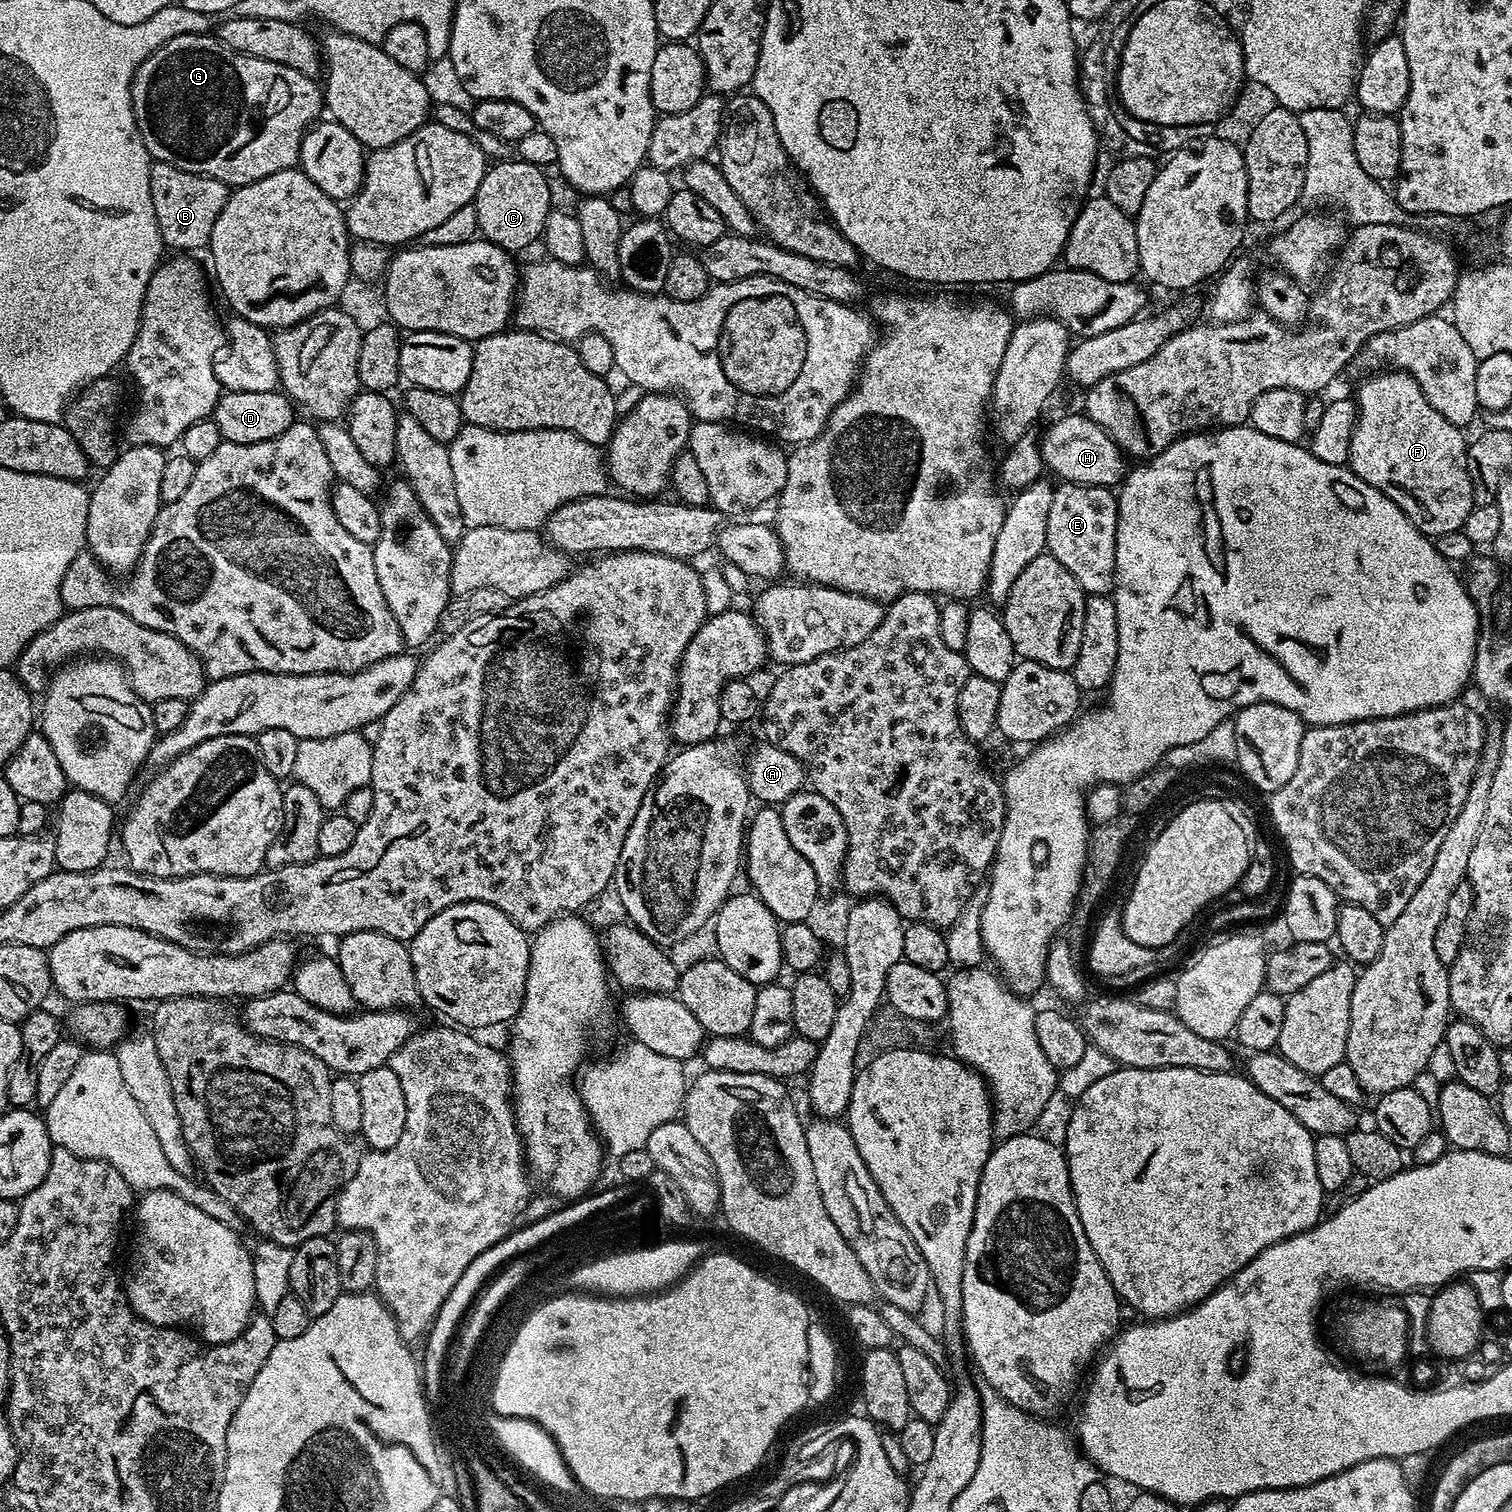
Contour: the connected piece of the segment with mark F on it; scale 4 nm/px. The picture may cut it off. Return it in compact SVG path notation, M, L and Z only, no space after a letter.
M1380 370L1369 375L1354 395L1356 429L1347 467L1394 502L1429 538L1459 532L1474 503L1468 473L1469 441L1430 402L1408 372Z

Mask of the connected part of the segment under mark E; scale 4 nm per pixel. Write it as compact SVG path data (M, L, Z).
M1061 483L1056 488L1054 502L1050 502L1050 522L1046 522L1047 551L1084 587L1085 593L1107 596L1116 587L1116 527L1118 526L1118 496L1112 488L1085 484Z

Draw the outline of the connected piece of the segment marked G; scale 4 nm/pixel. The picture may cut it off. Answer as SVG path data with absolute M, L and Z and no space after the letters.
M182 34L181 36L170 38L170 42L159 45L155 52L148 53L146 59L140 61L138 70L132 79L132 109L134 110L136 125L140 131L140 137L146 146L149 157L153 161L161 160L166 162L178 170L209 176L229 186L258 182L258 178L266 178L270 174L278 174L278 170L297 167L300 163L300 147L302 146L304 133L321 119L325 108L321 85L313 77L302 74L285 64L266 62L262 58L254 58L241 52L235 52L233 48L227 48L219 38L212 34L203 36Z

